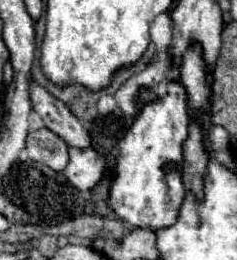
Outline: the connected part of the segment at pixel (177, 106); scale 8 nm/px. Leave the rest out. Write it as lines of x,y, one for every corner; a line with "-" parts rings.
170,81
168,93
148,103
120,141
114,179
108,191
108,207
134,229
164,229
176,223
186,189
182,183
182,143
188,137
186,89

